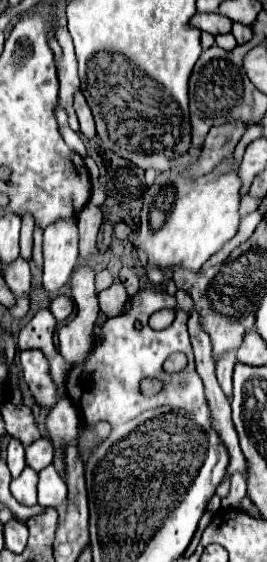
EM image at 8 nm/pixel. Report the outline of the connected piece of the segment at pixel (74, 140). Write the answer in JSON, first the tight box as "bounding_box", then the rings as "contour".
{"bounding_box":[57,106,87,156],"contour":[[[57,106],[57,120],[59,120],[61,134],[63,134],[65,142],[69,144],[69,148],[71,148],[71,150],[75,150],[75,152],[77,152],[77,154],[81,154],[81,156],[87,156],[83,140],[81,140],[81,138],[71,130],[71,128],[69,128],[69,124],[67,124],[67,114],[65,114],[65,110],[63,110],[61,106]]]}

